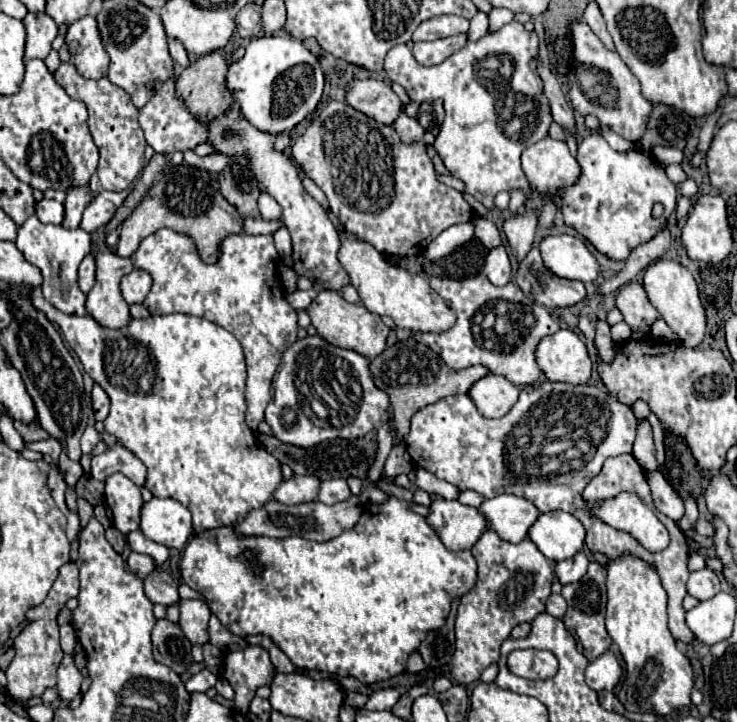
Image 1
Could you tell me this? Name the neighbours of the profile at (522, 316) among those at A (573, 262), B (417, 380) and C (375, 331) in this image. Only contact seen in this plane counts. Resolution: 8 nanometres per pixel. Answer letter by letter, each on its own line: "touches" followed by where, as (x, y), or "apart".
A: apart
B: touches (442, 358)
C: apart

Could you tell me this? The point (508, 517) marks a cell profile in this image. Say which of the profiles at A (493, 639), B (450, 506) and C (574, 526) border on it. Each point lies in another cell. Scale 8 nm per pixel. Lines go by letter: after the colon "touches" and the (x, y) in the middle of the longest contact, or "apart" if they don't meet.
A: touches (505, 539)
B: touches (483, 516)
C: touches (532, 524)

